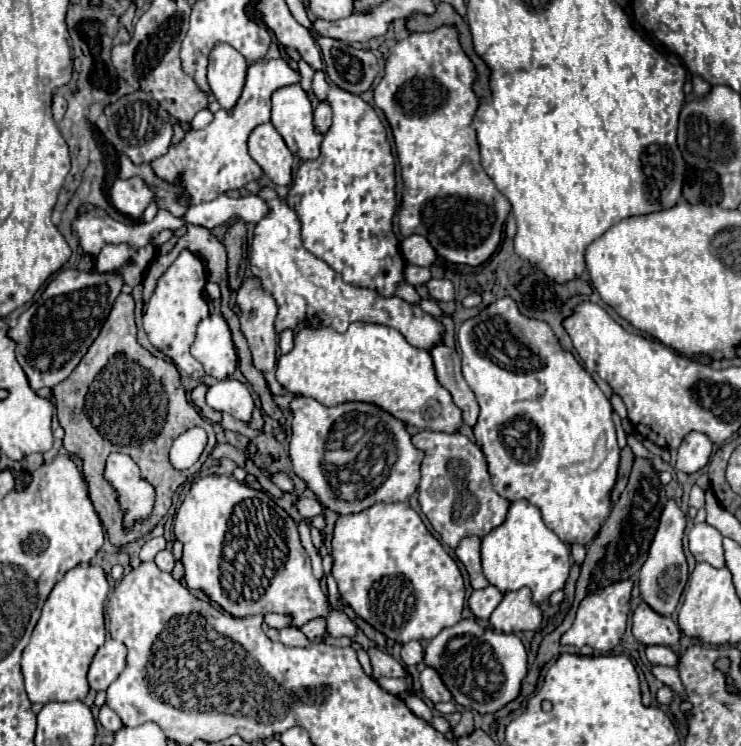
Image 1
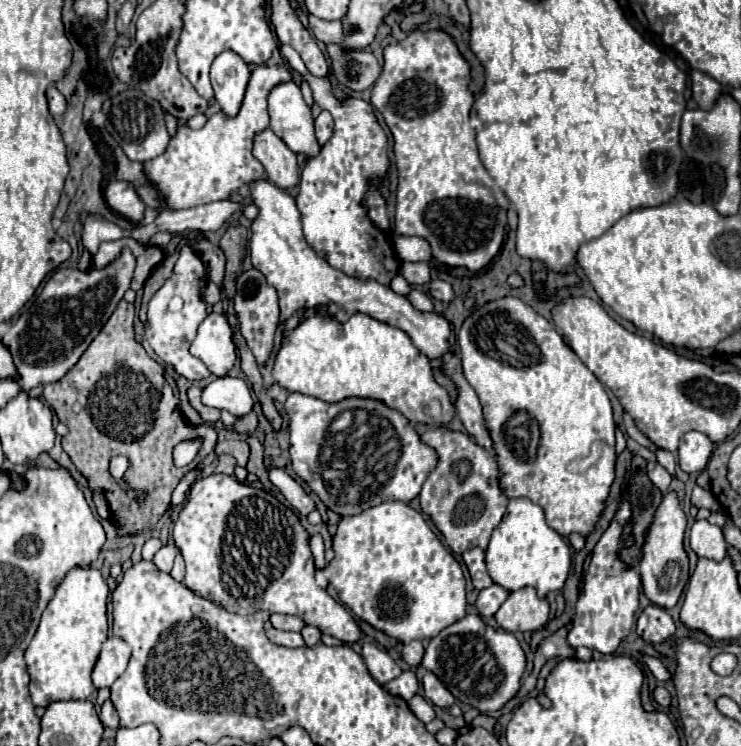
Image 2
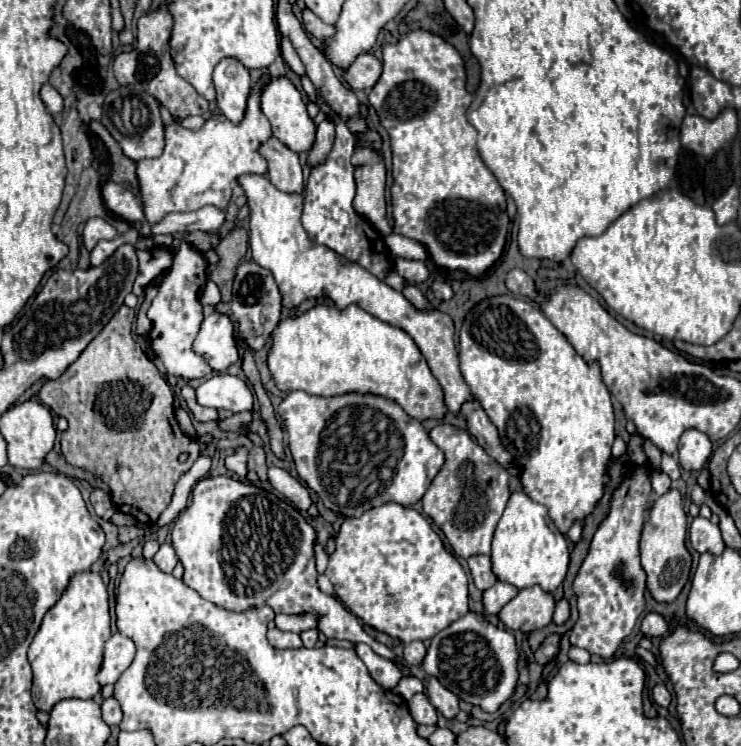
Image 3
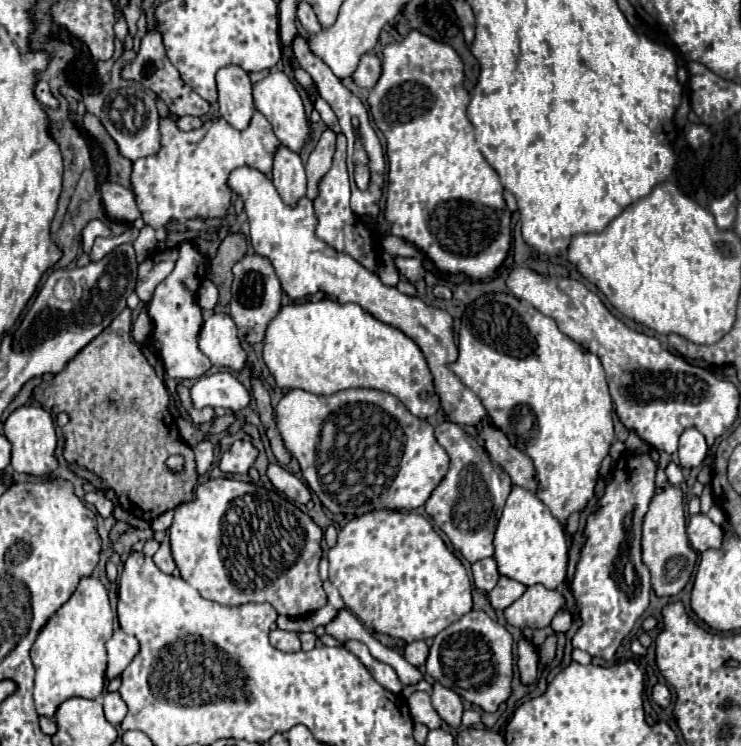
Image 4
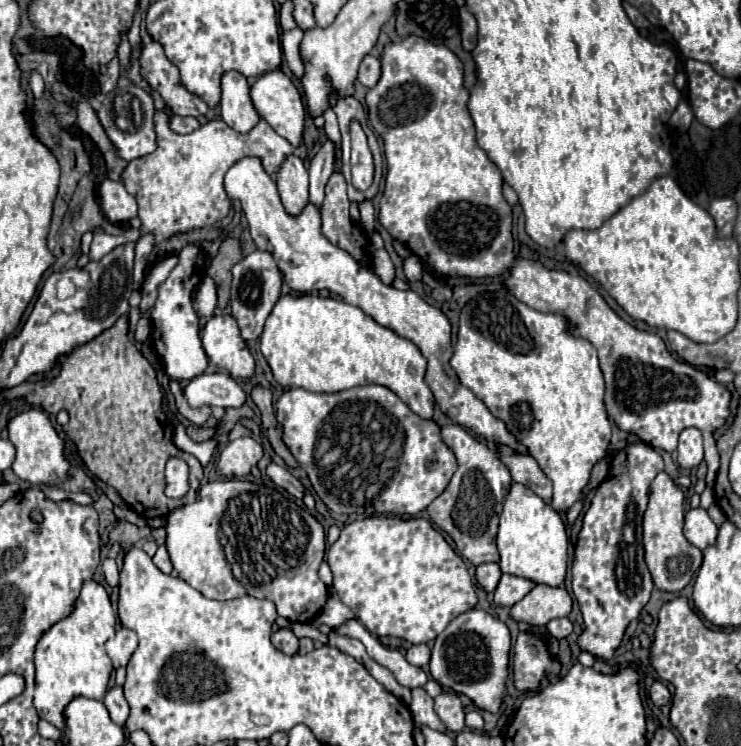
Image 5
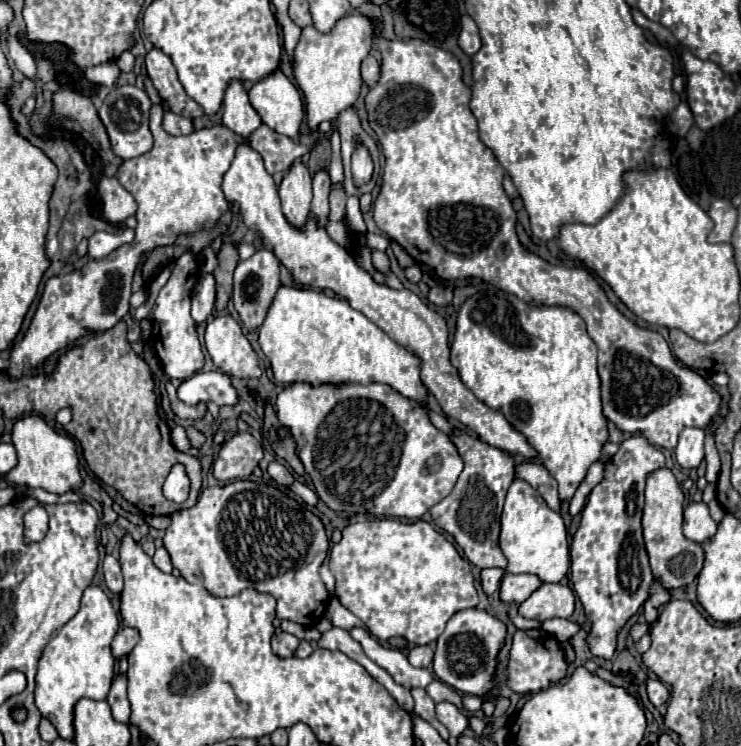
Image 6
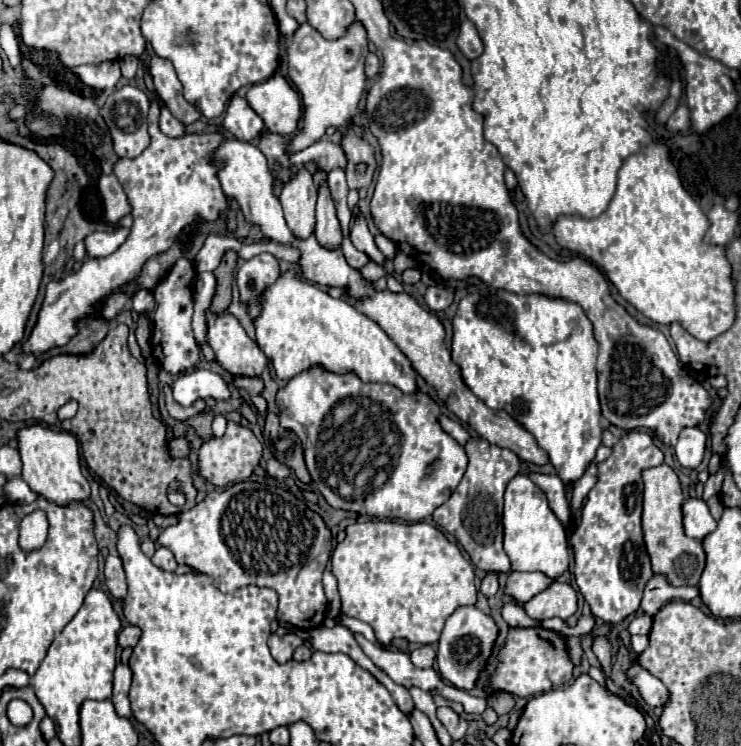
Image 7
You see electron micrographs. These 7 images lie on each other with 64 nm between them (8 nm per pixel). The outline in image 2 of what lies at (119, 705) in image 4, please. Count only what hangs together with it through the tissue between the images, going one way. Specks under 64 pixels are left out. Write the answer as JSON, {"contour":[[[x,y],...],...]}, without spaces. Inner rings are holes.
{"contour":[[[106,700],[106,702],[102,704],[102,710],[100,710],[100,722],[102,722],[106,728],[118,728],[118,726],[120,726],[118,714],[116,714],[116,710],[114,710],[114,706],[112,706],[110,700]]]}

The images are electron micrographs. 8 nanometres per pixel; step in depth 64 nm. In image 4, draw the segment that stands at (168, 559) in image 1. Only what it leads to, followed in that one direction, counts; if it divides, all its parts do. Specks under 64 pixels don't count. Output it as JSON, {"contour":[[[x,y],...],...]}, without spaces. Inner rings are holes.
{"contour":[[[164,540],[164,542],[160,544],[160,550],[154,554],[154,562],[156,562],[156,566],[158,566],[162,572],[166,572],[166,574],[172,574],[172,572],[174,572],[176,562],[174,562],[174,558],[172,558],[172,550],[170,550],[168,540]]]}

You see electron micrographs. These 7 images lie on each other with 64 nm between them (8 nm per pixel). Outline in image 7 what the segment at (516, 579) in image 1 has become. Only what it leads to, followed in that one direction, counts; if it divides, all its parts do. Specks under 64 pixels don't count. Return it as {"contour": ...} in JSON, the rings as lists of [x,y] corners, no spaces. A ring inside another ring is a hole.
{"contour":[[[516,474],[504,494],[504,552],[514,572],[544,572],[548,578],[560,578],[570,566],[570,548],[564,524],[550,510],[544,492],[532,484],[526,474]]]}

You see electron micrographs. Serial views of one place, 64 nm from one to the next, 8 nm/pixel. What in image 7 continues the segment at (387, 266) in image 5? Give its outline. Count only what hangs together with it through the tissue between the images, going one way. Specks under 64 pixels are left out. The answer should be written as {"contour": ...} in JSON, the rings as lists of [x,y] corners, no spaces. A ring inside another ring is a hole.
{"contour":[[[358,214],[356,220],[354,220],[354,228],[350,230],[350,238],[352,238],[352,244],[354,244],[358,250],[366,252],[372,262],[376,262],[378,266],[384,266],[386,256],[376,248],[374,236],[368,232],[368,226],[366,226],[366,222],[364,222],[364,218],[362,218],[360,214]]]}

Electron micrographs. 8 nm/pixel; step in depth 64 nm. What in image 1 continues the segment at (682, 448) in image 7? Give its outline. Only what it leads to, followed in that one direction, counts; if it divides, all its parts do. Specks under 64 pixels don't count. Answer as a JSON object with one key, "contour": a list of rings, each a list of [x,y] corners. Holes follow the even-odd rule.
{"contour":[[[690,432],[678,448],[676,470],[686,472],[686,474],[694,474],[694,472],[702,470],[708,464],[712,450],[714,450],[714,444],[710,442],[710,438],[706,434]]]}

